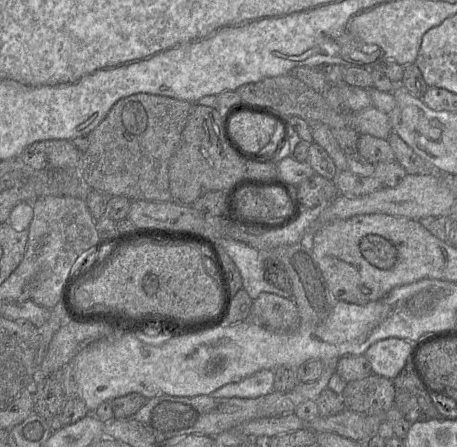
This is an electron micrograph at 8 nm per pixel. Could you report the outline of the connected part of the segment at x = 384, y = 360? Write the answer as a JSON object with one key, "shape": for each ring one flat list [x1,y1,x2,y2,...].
{"shape":[[387,338,371,345,364,356,369,360,373,374,393,381,410,362,411,345,400,338]]}

